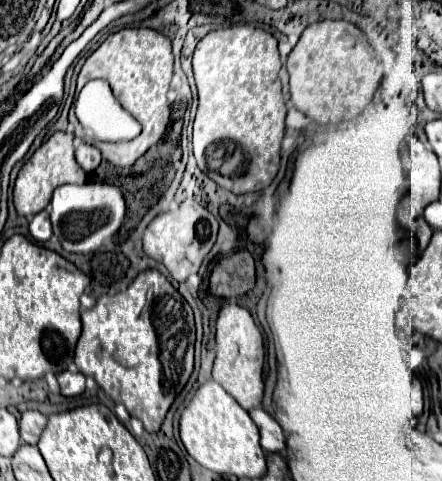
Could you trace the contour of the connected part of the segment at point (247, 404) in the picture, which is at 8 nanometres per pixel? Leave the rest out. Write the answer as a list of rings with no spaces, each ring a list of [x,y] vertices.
[[[226,304],[220,308],[216,318],[216,360],[212,368],[212,378],[244,408],[250,410],[260,406],[264,382],[264,340],[256,328],[250,312],[238,304]]]

